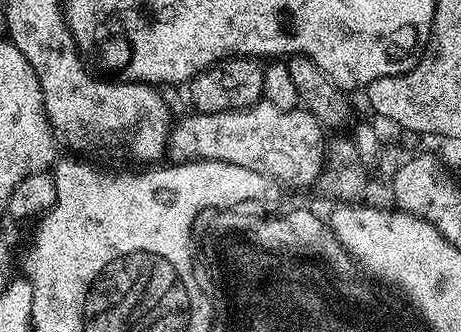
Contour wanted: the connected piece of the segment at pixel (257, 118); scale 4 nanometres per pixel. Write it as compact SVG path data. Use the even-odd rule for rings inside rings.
M265 99L257 105L246 109L233 109L230 113L199 113L191 112L191 117L177 118L170 130L168 157L171 162L185 163L188 161L227 161L236 167L248 167L248 171L260 171L277 181L279 186L291 185L294 189L302 189L305 185L313 186L322 174L326 159L327 138L322 137L323 126L306 109L277 109Z

